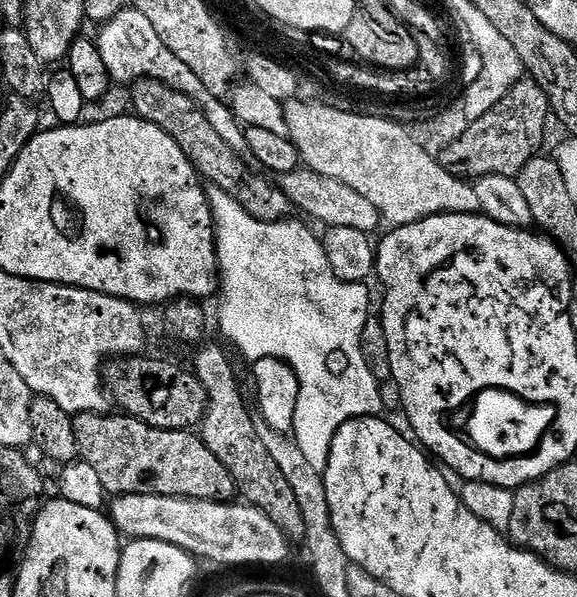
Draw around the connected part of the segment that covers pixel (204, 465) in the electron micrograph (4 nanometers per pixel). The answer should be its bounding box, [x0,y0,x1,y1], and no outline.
[71,411,237,503]

